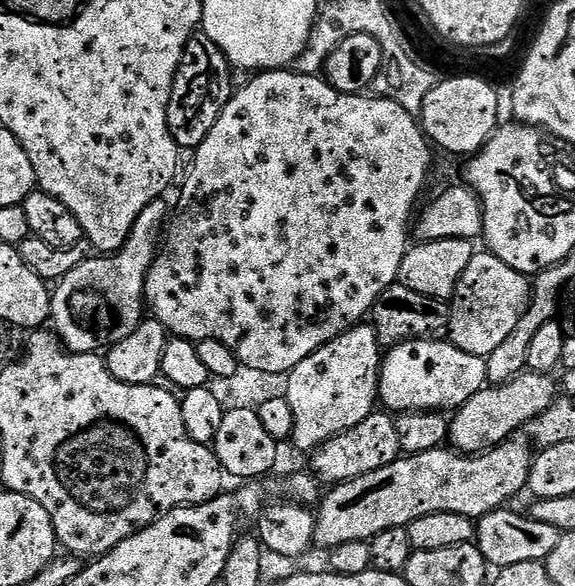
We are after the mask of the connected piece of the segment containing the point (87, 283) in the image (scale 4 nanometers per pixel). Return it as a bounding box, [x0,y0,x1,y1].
[51,198,169,353]

